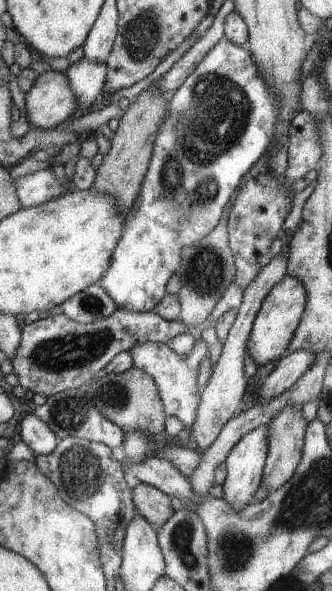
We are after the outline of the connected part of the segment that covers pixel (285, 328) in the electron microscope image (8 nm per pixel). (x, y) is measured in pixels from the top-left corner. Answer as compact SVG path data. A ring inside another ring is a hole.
M284 276L262 300L253 319L246 344L246 352L257 367L274 362L284 355L306 309L307 292L303 283L296 278Z

